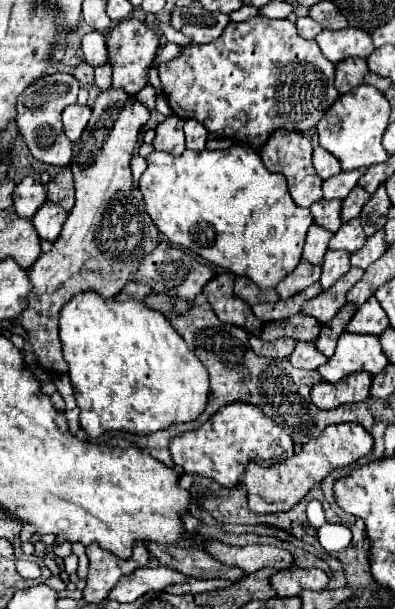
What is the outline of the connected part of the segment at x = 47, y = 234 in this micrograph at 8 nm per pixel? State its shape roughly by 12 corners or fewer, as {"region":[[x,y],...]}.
{"region":[[45,202],[31,222],[41,240],[55,242],[67,212]]}

